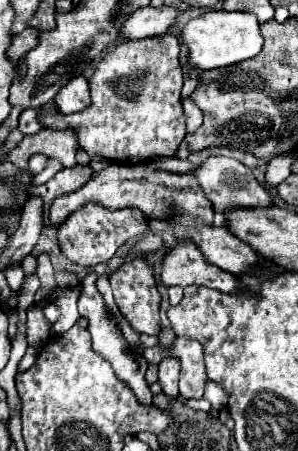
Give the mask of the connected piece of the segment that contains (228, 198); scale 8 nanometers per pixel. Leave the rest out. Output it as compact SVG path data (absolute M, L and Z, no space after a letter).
M210 156L206 158L198 168L194 168L190 172L200 188L204 190L206 198L216 206L214 210L220 212L224 208L230 208L230 206L270 206L272 204L272 198L268 196L268 192L256 182L254 174L250 168L246 168L242 162L234 160L234 158L226 158L226 156Z

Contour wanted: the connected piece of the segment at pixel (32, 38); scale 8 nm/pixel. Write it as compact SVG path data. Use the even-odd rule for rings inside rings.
M26 28L24 32L16 34L16 36L12 38L12 46L10 46L10 50L8 50L8 56L10 56L12 60L14 60L14 58L22 58L22 56L24 56L22 50L34 48L36 42L38 42L38 36L40 36L40 32L38 32L38 30L32 30L32 28Z

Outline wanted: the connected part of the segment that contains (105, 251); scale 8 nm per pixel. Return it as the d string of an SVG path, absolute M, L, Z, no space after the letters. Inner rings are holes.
M86 204L80 210L76 210L64 224L58 226L58 242L62 252L66 254L68 260L82 264L82 266L96 266L100 262L110 260L116 250L132 240L142 236L142 232L146 230L146 216L140 210L104 210L104 206L96 206L96 204ZM142 222L142 226L138 226Z

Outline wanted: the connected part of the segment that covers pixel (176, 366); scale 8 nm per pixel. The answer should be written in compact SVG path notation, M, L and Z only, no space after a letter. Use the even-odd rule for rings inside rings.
M164 358L164 362L158 364L158 382L162 384L162 392L176 398L178 396L178 372L180 372L180 362L176 358Z

